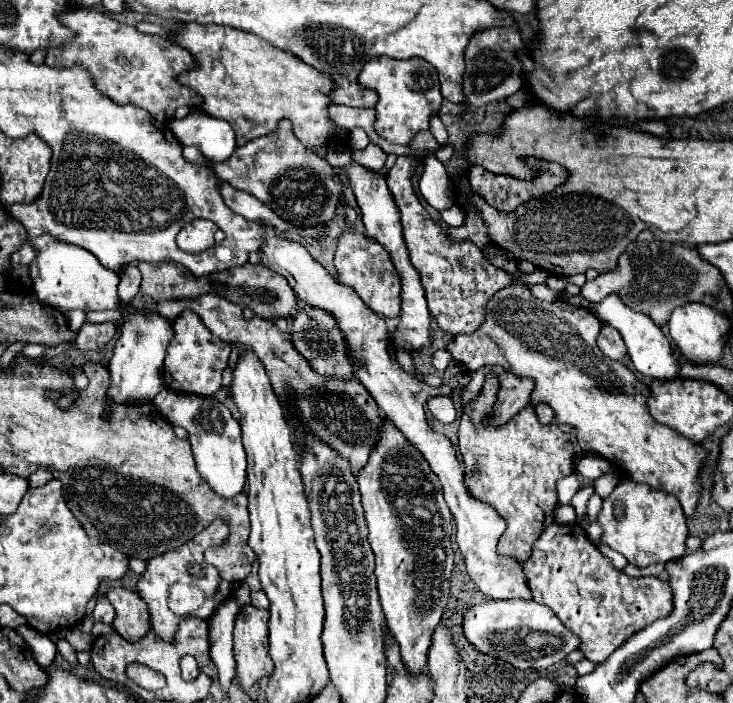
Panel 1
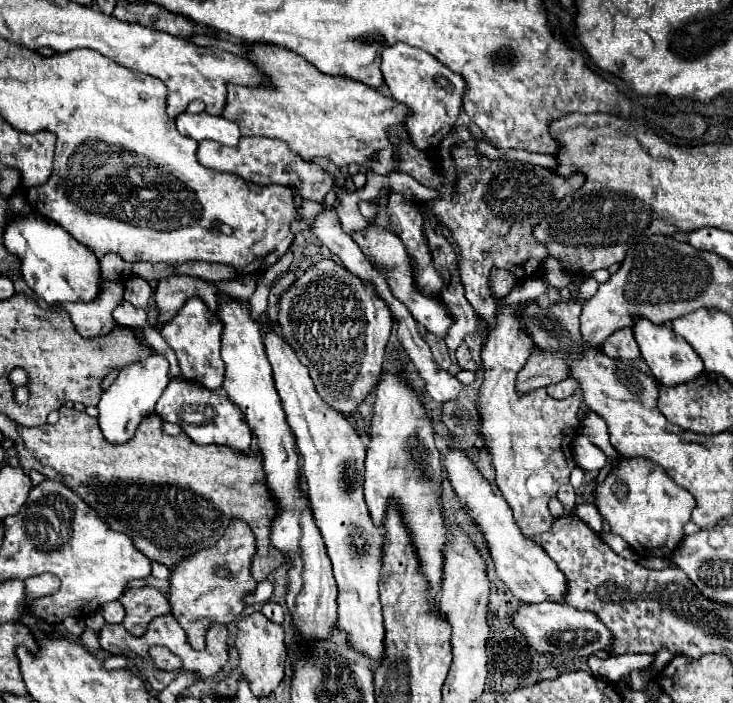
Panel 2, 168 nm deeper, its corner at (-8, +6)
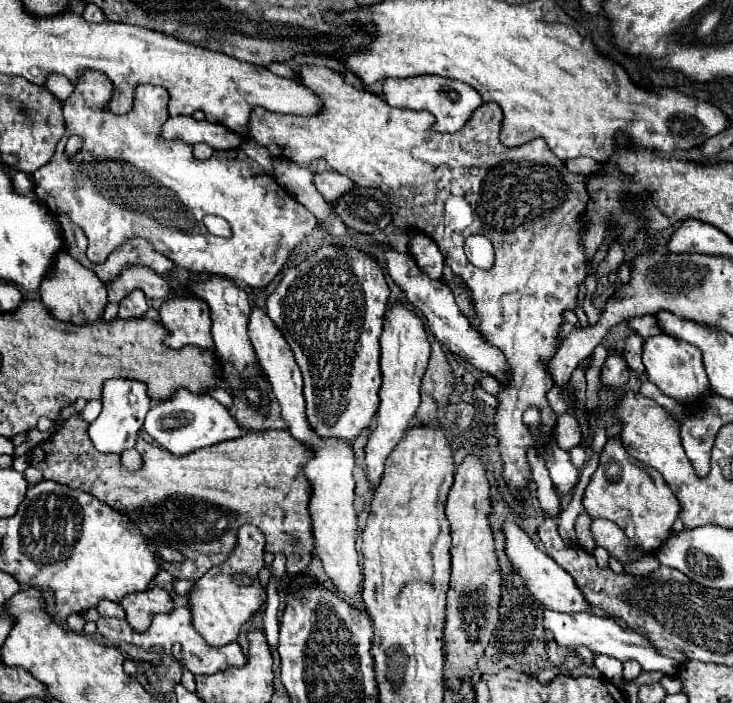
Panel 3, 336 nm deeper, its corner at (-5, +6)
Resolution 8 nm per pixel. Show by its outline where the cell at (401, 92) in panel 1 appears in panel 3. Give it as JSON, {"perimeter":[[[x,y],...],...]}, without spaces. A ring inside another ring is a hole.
{"perimeter":[[[424,74],[414,78],[386,78],[384,80],[384,100],[390,106],[396,108],[410,108],[410,110],[428,110],[436,122],[432,130],[436,132],[456,132],[460,130],[466,120],[472,116],[472,112],[482,106],[482,96],[476,88],[472,88],[466,82],[436,76],[436,74]]]}

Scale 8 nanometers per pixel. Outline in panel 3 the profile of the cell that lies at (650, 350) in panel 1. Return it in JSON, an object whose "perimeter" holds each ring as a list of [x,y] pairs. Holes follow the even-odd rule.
{"perimeter":[[[664,332],[646,338],[642,362],[646,366],[648,380],[654,382],[666,396],[676,398],[678,402],[684,402],[684,404],[694,402],[694,400],[698,400],[698,396],[702,396],[710,388],[708,378],[704,374],[700,350],[690,346],[688,342],[676,340],[676,338],[668,336],[668,334],[664,334]]]}

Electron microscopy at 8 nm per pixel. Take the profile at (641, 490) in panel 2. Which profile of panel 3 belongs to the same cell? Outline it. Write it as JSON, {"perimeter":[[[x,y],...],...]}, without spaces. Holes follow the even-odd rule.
{"perimeter":[[[618,438],[606,442],[598,470],[586,486],[582,504],[590,518],[612,520],[620,530],[624,530],[630,544],[646,554],[654,554],[662,546],[662,542],[672,534],[674,520],[680,516],[680,502],[662,474],[632,458]]]}

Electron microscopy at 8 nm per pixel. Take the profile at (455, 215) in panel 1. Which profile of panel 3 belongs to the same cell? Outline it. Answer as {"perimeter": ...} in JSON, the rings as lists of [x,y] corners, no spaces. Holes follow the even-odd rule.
{"perimeter":[[[330,170],[330,172],[322,172],[322,174],[314,174],[314,182],[316,188],[320,190],[320,194],[330,202],[336,204],[346,192],[350,192],[354,188],[352,180]]]}

